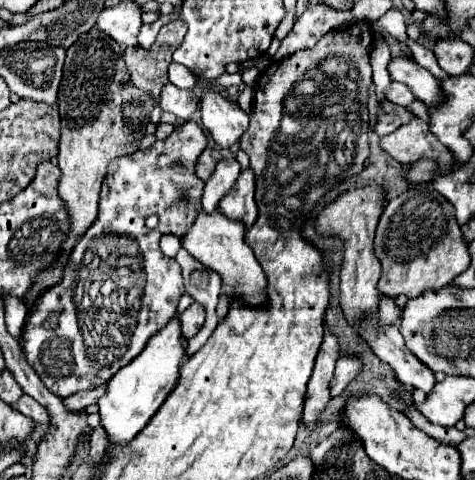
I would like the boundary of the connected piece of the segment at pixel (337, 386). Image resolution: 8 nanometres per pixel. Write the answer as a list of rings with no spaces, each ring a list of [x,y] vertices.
[[[344,355],[338,359],[336,363],[336,371],[334,371],[334,377],[330,381],[330,395],[336,397],[340,395],[346,385],[358,377],[358,373],[362,371],[362,361],[356,357],[356,355]]]

